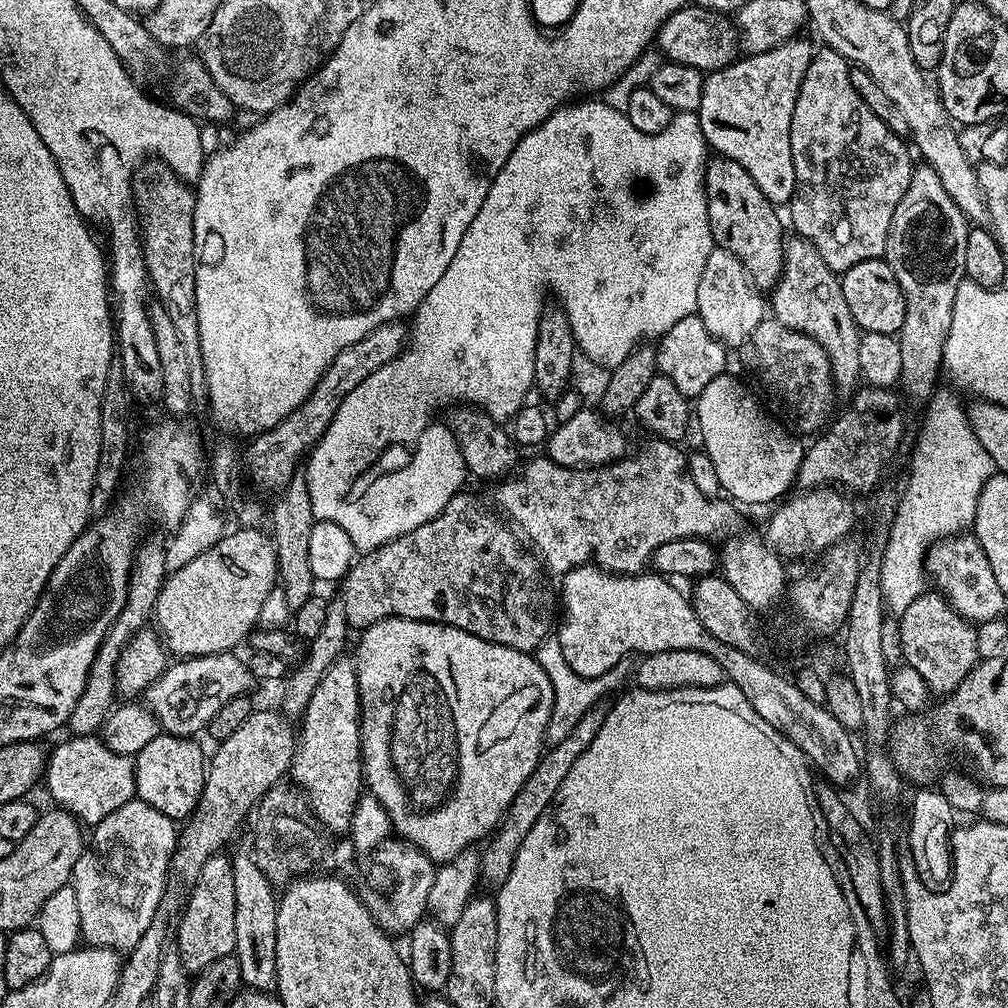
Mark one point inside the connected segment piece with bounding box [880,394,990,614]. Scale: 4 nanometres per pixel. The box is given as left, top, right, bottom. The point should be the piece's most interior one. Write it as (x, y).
(936, 503)

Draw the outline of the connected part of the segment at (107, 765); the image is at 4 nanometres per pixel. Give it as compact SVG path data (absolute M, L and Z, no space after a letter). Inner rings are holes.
M99 735L72 736L57 746L46 756L46 767L42 773L43 783L48 783L48 792L56 799L55 803L66 812L71 812L81 825L95 826L106 818L106 814L114 814L118 806L126 806L136 796L135 766L131 756L123 756L110 750Z

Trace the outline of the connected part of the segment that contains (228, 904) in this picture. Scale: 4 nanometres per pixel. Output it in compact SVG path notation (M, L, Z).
M217 854L206 858L206 862L202 862L202 874L198 874L198 878L187 893L186 903L183 905L178 917L178 925L174 930L175 951L180 953L182 962L190 974L200 972L218 958L235 953L235 910L231 855Z

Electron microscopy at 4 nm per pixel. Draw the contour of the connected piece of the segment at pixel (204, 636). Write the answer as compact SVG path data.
M240 526L237 529L237 532L222 537L220 541L217 539L198 558L165 579L156 599L154 624L156 620L155 627L162 643L173 657L214 655L239 649L239 644L243 640L245 643L260 624L262 602L266 602L266 594L270 594L270 590L278 584L280 560L276 557L276 542L260 528Z

